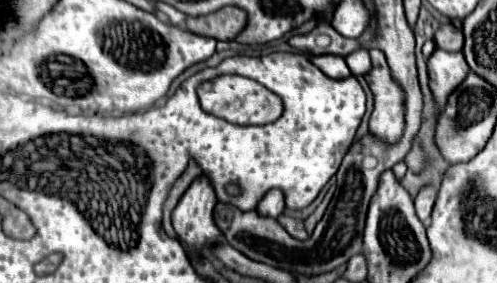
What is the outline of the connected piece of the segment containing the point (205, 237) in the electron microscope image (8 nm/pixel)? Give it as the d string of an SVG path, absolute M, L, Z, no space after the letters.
M200 175L196 181L192 181L172 211L172 225L178 237L186 241L188 247L192 247L196 253L200 253L204 247L210 247L222 237L212 217L214 205L214 187L206 175Z

